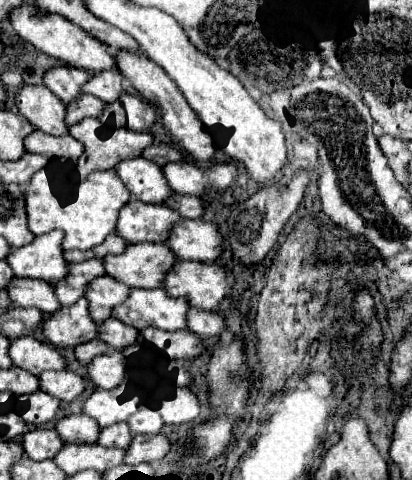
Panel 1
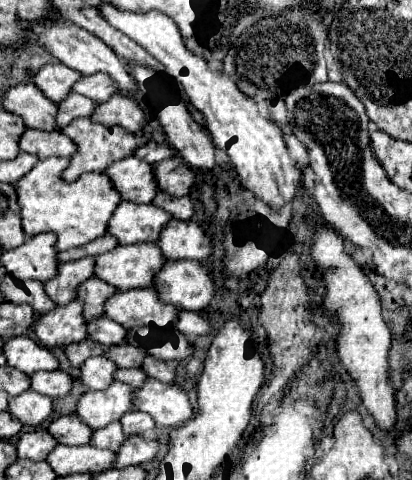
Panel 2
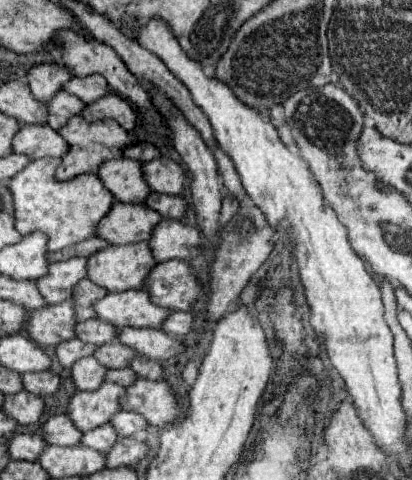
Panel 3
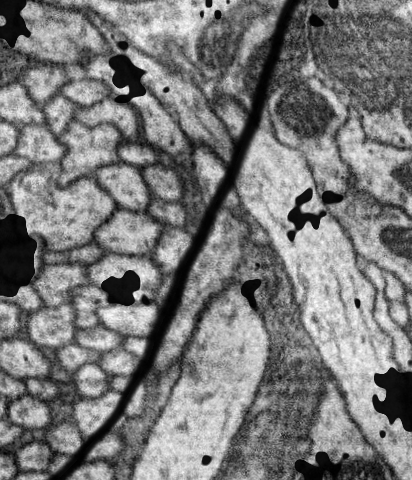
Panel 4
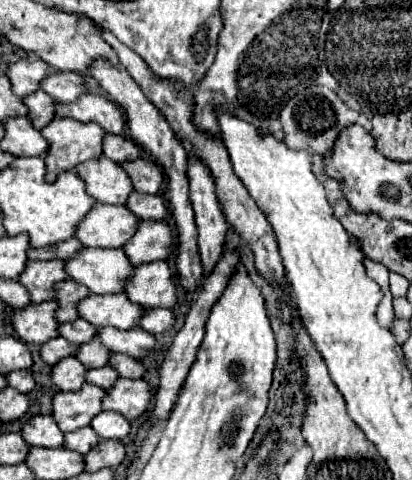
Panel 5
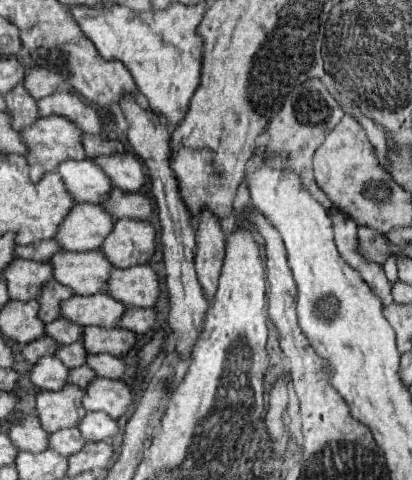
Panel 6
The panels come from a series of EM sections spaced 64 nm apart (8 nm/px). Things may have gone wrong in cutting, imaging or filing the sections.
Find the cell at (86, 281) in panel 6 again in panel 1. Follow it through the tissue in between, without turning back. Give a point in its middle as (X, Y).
(142, 265)

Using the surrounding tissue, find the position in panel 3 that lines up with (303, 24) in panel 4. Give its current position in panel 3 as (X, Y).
(320, 33)

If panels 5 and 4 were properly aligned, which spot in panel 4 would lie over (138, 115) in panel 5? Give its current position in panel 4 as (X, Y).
(146, 119)

